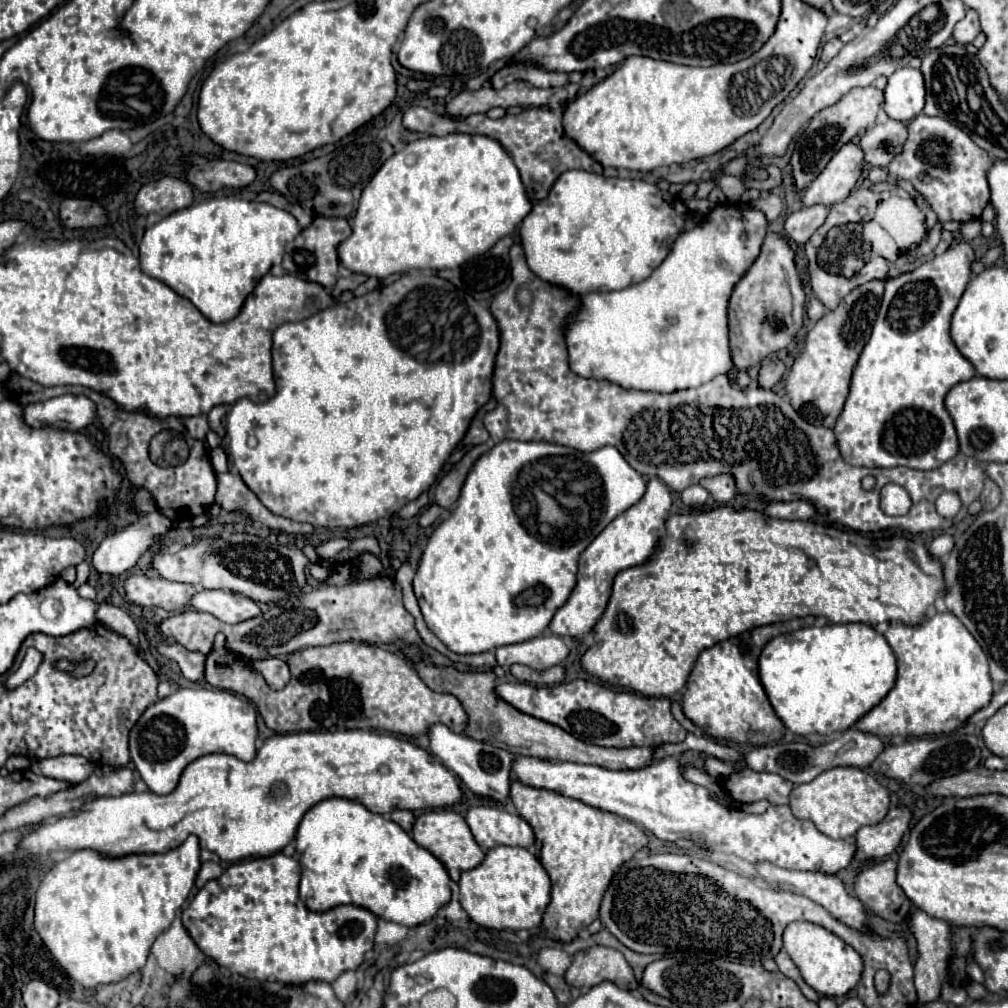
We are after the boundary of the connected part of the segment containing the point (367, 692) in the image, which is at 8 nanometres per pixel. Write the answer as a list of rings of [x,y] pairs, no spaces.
[[[218,634],[216,648],[208,654],[208,660],[206,660],[206,680],[208,684],[216,688],[238,692],[250,698],[258,706],[258,712],[264,718],[266,726],[278,734],[302,732],[302,730],[376,728],[376,730],[388,730],[394,734],[418,738],[418,736],[428,734],[428,730],[436,722],[448,726],[456,734],[462,734],[468,726],[468,714],[456,696],[432,692],[404,658],[384,648],[378,648],[366,642],[340,642],[332,646],[318,646],[318,648],[306,648],[302,652],[294,652],[288,656],[286,662],[290,666],[292,678],[284,690],[274,692],[266,686],[264,678],[248,666],[250,662],[246,658],[236,658],[232,652],[224,650],[224,638],[222,634]]]

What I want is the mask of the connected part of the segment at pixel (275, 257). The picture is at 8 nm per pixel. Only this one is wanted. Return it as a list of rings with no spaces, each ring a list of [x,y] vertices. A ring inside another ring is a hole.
[[[230,196],[212,198],[192,208],[178,210],[158,224],[150,226],[140,242],[140,266],[144,274],[162,280],[174,292],[188,298],[210,322],[226,322],[240,312],[246,296],[254,290],[260,278],[270,272],[272,264],[282,260],[286,242],[294,240],[300,230],[302,228],[290,212],[280,210],[272,204],[246,202]]]

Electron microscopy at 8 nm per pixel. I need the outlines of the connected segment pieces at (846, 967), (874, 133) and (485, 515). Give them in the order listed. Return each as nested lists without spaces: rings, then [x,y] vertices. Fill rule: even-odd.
[[[792,922],[784,934],[784,948],[790,958],[796,962],[804,980],[822,996],[840,998],[846,996],[862,978],[864,960],[862,956],[836,934],[828,932],[822,926],[810,922]]]
[[[884,120],[870,126],[860,138],[860,146],[864,148],[864,158],[870,166],[886,168],[890,158],[902,150],[902,142],[906,140],[906,124],[898,120]]]
[[[504,440],[500,444],[496,444],[492,450],[488,450],[486,454],[482,454],[476,464],[472,466],[464,486],[462,486],[462,494],[458,498],[458,508],[450,514],[450,518],[446,518],[430,536],[428,546],[422,554],[420,560],[420,568],[416,572],[414,578],[414,592],[416,598],[420,602],[424,620],[428,624],[428,628],[456,654],[480,654],[480,652],[488,652],[494,650],[498,646],[506,646],[506,644],[514,644],[514,642],[526,642],[530,638],[536,638],[538,634],[542,634],[542,630],[550,624],[554,612],[568,600],[574,584],[576,584],[576,568],[578,568],[578,558],[582,554],[582,550],[624,510],[628,510],[632,504],[636,504],[646,492],[646,482],[644,478],[622,458],[622,454],[614,448],[614,446],[604,446],[600,450],[594,450],[590,454],[572,450],[568,446],[560,446],[560,444],[548,444],[548,442],[520,442],[520,440]],[[570,488],[570,510],[560,506],[556,500],[556,492],[554,490],[564,490]]]

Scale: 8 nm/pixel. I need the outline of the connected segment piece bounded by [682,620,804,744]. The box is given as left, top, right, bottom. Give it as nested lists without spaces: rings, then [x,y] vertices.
[[[804,620],[760,626],[704,650],[694,664],[694,670],[686,684],[686,692],[682,696],[682,710],[686,718],[690,718],[712,738],[726,738],[744,744],[780,742],[786,734],[786,728],[772,710],[772,704],[762,688],[758,676],[758,656],[774,636],[778,636],[780,632],[794,632],[802,626]]]

